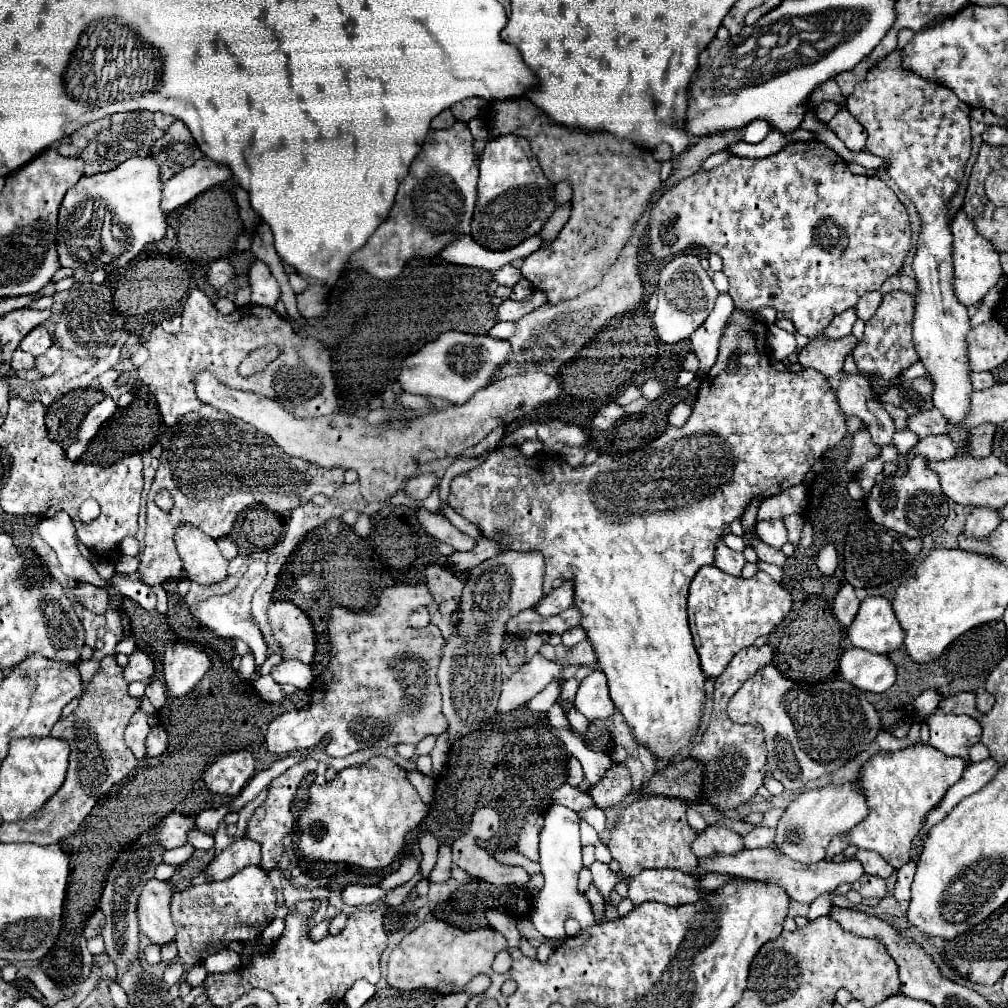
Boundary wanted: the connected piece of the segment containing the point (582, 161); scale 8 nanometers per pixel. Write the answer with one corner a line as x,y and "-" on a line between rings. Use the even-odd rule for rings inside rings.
527,98
499,100
491,104
485,122
489,140
495,140
499,134
523,136
551,184
565,180
573,188
571,216
567,224
547,250
537,250
535,256
525,258
521,266
523,276
535,290
541,290
547,296
549,304
559,304
593,290
603,280
611,260
615,260
629,242
635,222
639,222
641,214
647,210
651,196
661,188
661,162
653,158
651,150
637,148
629,140
565,130
563,126
553,124

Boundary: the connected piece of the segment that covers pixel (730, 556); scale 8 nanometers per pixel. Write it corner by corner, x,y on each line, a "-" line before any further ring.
719,544
717,546
717,552
715,552
715,566
721,568
723,572
735,576
735,570
743,570
745,566
745,558
741,552
735,552
735,550
729,550
725,544

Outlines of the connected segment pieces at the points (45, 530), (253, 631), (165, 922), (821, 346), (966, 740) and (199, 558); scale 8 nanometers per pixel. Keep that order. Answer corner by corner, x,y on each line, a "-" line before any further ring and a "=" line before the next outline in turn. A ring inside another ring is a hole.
57,512
53,518
45,518
37,524
39,536
55,550
63,574
73,580
83,580
95,586
105,586
107,582
99,578
95,566
79,554
77,532
73,520
67,512
=
243,578
243,586
237,586
233,592
225,594
225,596
211,596
209,600
203,600
195,610
193,610
193,618
197,622
201,622
203,626
207,626
209,630
213,630
217,636
221,638
241,638
245,640
245,644
253,650
257,666
261,666
265,662
265,640
259,632
259,626
255,624
253,616
251,616
251,596
255,592
257,584
251,584
249,578
=
149,880
139,898
137,898
137,922
139,922
139,930
153,942
153,944
165,944
175,940
175,926
171,922
171,912
169,912
169,904
171,904
171,892
167,892
167,882
159,882
159,880
=
827,336
811,338
807,346
799,352
799,364
805,368
819,370
827,378
837,376
843,370
843,362
849,354
853,354
857,346
855,336
845,336
839,340
827,340
=
935,710
929,720
931,728
931,740
929,744
937,750
941,750
945,756
959,756
967,764
969,760
969,748
981,740
983,728
981,724
971,716
947,716
939,710
=
179,524
175,530
175,546
189,580
203,586
225,580
227,560
211,536
191,524

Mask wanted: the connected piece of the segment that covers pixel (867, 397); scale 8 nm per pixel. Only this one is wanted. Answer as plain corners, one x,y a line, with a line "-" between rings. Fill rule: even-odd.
845,374
837,388
837,400
843,416
857,416
867,422
875,444
891,444
895,424
863,376

